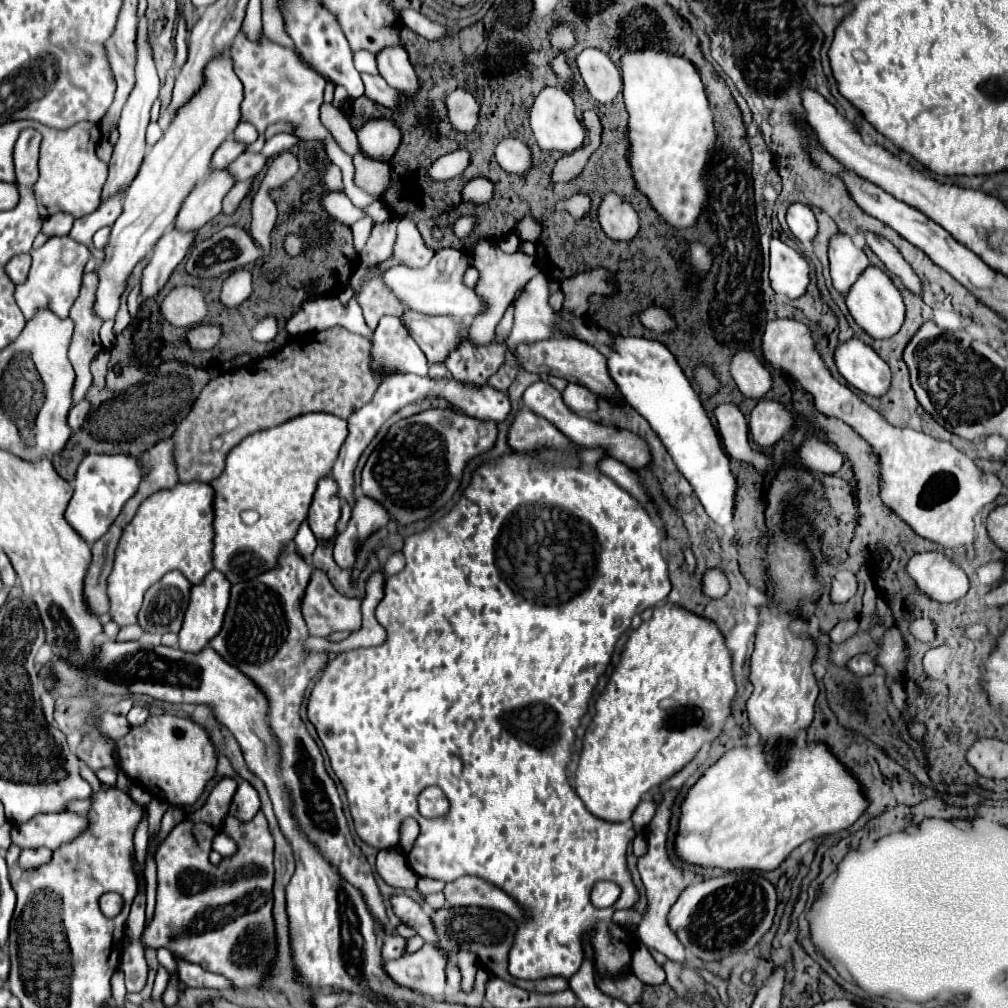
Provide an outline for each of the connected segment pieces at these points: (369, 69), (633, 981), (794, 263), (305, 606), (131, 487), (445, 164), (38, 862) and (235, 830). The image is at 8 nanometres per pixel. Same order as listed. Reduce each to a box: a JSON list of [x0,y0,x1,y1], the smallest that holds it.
[[353,50,379,74],[597,974,645,1004],[769,238,809,300],[301,568,361,636],[65,454,145,544],[428,149,469,181],[19,848,51,870],[143,776,275,988]]

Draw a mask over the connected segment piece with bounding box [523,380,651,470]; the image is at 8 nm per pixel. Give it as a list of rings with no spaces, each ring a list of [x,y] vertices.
[[[539,380],[539,382],[531,384],[523,394],[523,403],[531,412],[535,412],[537,416],[549,420],[549,422],[551,422],[557,430],[561,430],[569,440],[573,440],[573,442],[577,442],[577,444],[581,444],[581,446],[585,446],[585,448],[603,446],[603,448],[607,448],[607,452],[609,452],[613,458],[617,458],[619,462],[623,462],[623,464],[627,464],[627,466],[631,466],[631,468],[635,468],[635,470],[643,470],[643,468],[647,468],[647,466],[651,466],[651,450],[649,450],[645,438],[641,438],[639,434],[633,434],[633,432],[629,432],[629,430],[617,428],[617,426],[613,426],[613,424],[601,424],[601,422],[595,422],[595,420],[591,420],[591,418],[577,416],[575,412],[571,412],[571,410],[565,406],[565,402],[563,402],[563,398],[561,398],[561,392],[555,390],[549,382]]]

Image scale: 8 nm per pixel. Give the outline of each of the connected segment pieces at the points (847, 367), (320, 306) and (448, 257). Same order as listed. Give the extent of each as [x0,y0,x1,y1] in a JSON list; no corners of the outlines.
[[835,338,891,398],[285,296,373,340],[383,248,483,320]]

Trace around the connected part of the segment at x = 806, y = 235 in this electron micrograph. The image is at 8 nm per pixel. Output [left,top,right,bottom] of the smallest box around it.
[785,202,817,246]

